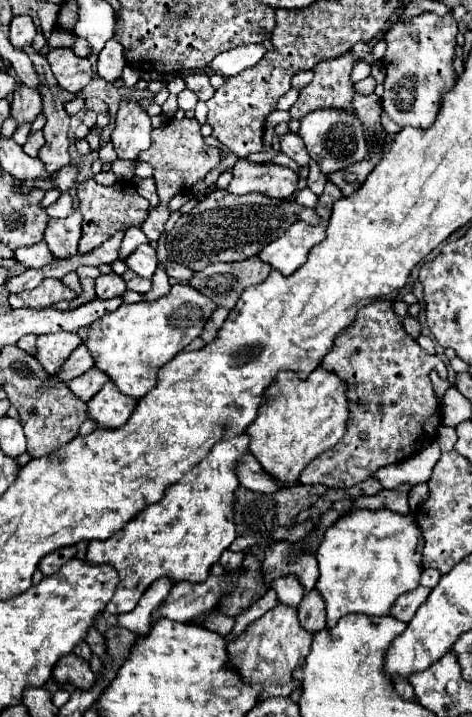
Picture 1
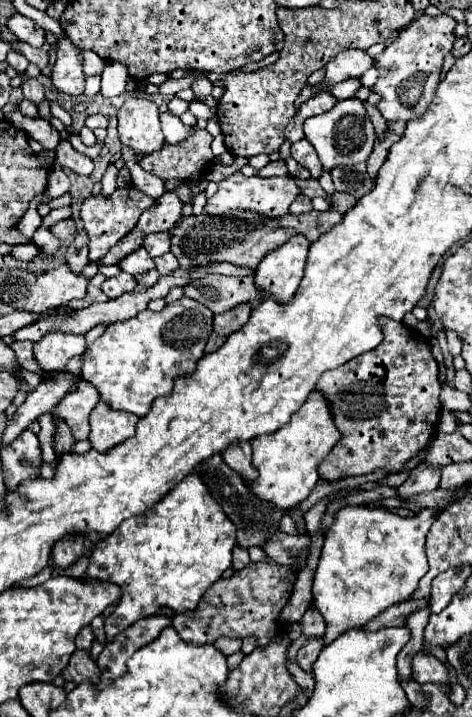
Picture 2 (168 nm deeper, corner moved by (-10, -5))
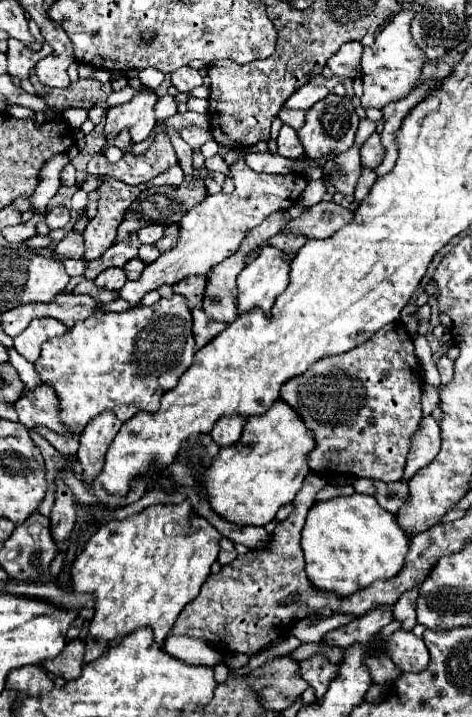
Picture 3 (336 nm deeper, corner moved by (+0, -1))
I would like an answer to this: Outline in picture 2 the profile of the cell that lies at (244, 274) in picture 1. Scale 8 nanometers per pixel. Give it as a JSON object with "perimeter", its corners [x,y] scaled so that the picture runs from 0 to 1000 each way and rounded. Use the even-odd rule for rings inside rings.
{"perimeter":[[[443,382],[426,391],[413,391],[409,396],[396,396],[388,402],[388,407],[400,416],[422,418],[426,424],[434,424],[439,430],[451,432],[451,438],[472,438],[489,430],[498,430],[502,424],[523,424],[532,421],[532,427],[544,427],[544,421],[553,421],[561,416],[561,410],[540,399],[540,385],[472,385],[472,382]]]}

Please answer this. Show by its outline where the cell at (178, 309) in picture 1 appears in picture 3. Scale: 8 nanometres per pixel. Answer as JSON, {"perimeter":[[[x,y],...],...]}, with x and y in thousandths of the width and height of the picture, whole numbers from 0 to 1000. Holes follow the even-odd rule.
{"perimeter":[[[367,410],[362,416],[341,416],[341,418],[337,418],[333,424],[324,424],[324,427],[286,427],[286,430],[278,430],[278,432],[269,432],[269,435],[201,438],[201,441],[176,446],[176,449],[163,449],[155,457],[142,460],[138,469],[129,469],[129,471],[108,471],[104,477],[95,477],[95,483],[91,483],[91,488],[87,488],[87,497],[83,497],[78,505],[74,505],[74,516],[78,516],[83,527],[87,527],[100,538],[108,538],[108,541],[117,544],[117,550],[121,550],[121,555],[125,555],[125,583],[129,583],[129,589],[146,597],[146,605],[150,605],[150,608],[167,608],[167,605],[176,603],[176,597],[189,591],[189,586],[197,586],[206,577],[227,575],[227,572],[239,575],[256,589],[269,589],[273,583],[282,583],[282,580],[286,580],[290,575],[299,575],[299,572],[307,572],[307,575],[333,575],[333,572],[337,572],[337,558],[341,558],[341,552],[345,552],[354,544],[362,544],[362,541],[375,538],[383,522],[388,522],[388,519],[405,510],[405,505],[409,505],[413,474],[409,474],[409,466],[405,466],[405,452],[409,452],[409,449],[405,449],[405,435],[400,435],[400,430],[396,430],[396,424],[392,424],[392,416],[383,416],[379,410]]]}

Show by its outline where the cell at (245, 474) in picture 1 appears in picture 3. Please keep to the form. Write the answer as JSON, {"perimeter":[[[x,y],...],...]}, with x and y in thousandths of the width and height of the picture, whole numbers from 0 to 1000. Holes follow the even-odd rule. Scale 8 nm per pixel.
{"perimeter":[[[511,580],[468,583],[468,586],[460,586],[460,591],[451,594],[447,608],[451,608],[451,614],[456,614],[468,625],[472,625],[472,622],[485,622],[485,619],[494,619],[494,616],[506,614],[511,600],[515,600],[515,591],[519,591],[519,583],[511,583]]]}

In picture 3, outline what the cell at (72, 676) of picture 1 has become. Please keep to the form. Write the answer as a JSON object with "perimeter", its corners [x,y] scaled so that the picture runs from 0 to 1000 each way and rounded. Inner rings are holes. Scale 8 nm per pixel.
{"perimeter":[[[159,890],[142,895],[142,901],[125,915],[95,921],[91,932],[138,948],[155,948],[176,934],[176,909],[180,909],[180,895],[172,890]]]}

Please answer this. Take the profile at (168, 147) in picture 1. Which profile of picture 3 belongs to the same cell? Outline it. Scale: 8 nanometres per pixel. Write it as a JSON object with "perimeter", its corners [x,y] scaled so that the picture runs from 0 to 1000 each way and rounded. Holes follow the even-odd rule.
{"perimeter":[[[337,184],[324,192],[316,209],[307,209],[303,215],[269,212],[244,229],[231,226],[222,215],[201,215],[184,232],[184,240],[193,245],[244,245],[248,251],[286,259],[324,251],[367,229],[375,229],[375,218],[362,204],[362,195],[354,184]]]}

